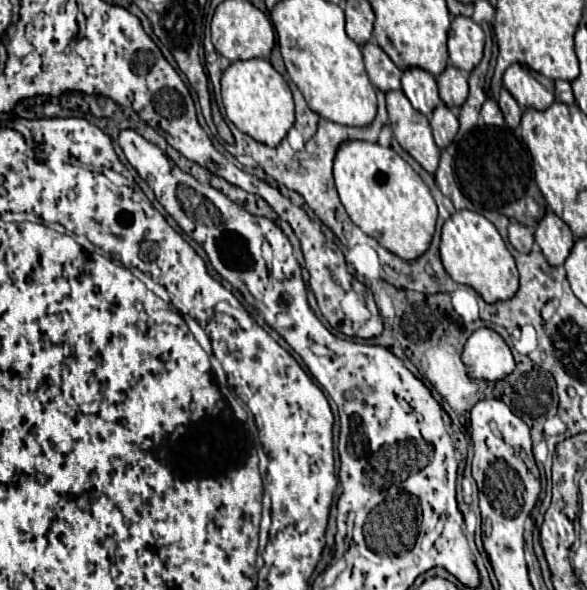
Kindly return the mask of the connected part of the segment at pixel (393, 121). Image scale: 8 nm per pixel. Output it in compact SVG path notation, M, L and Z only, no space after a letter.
M388 91L386 105L390 129L394 131L400 147L410 157L414 157L428 173L434 173L438 169L440 149L434 143L428 119L408 103L402 91Z

